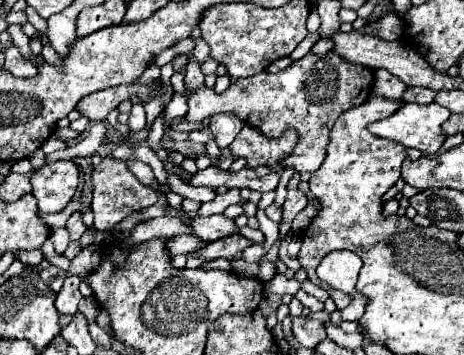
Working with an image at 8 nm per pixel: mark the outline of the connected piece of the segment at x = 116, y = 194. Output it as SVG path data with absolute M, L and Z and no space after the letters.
M105 157L97 167L93 167L91 183L93 183L91 211L95 215L95 221L93 221L95 231L113 231L113 227L121 223L129 213L139 211L143 207L151 207L159 199L159 193L155 189L145 187L143 183L137 181L137 177L129 171L125 161L117 161L113 157Z

